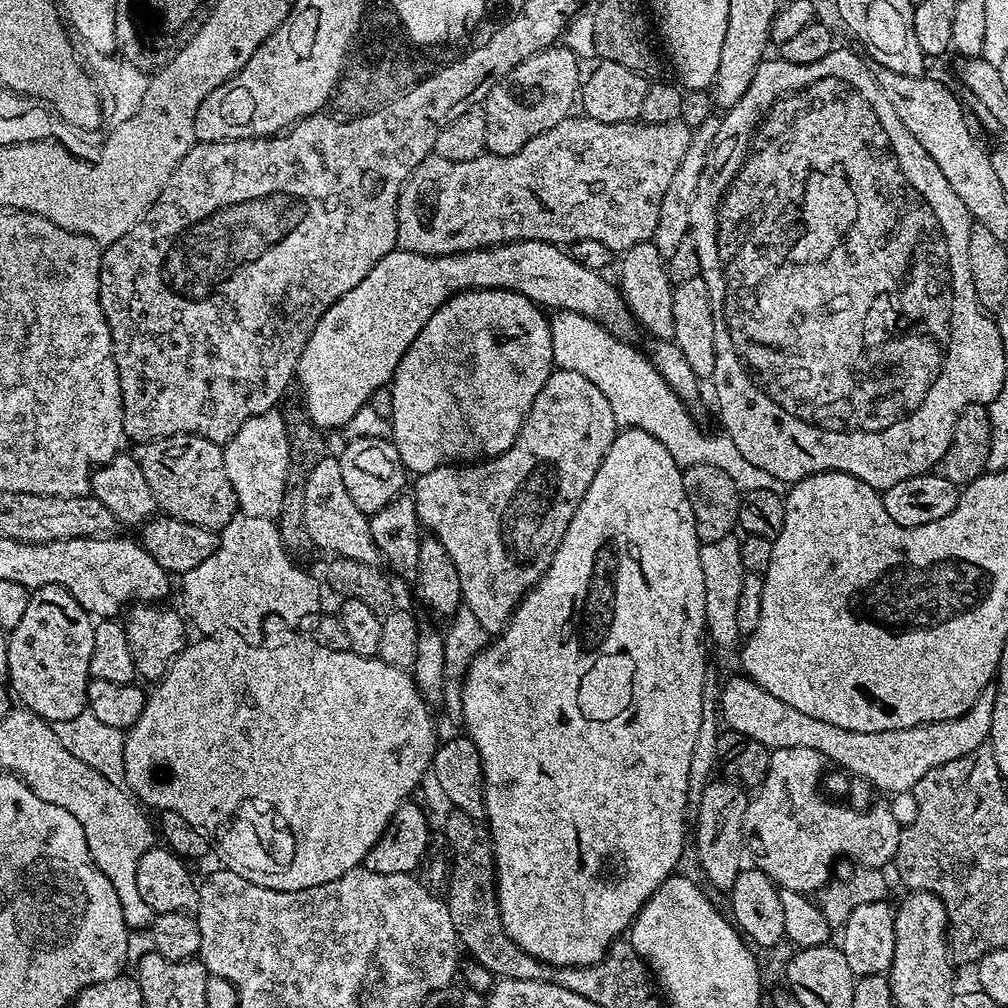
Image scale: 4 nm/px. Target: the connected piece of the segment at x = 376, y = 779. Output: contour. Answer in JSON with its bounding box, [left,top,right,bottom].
[123,634,436,874]

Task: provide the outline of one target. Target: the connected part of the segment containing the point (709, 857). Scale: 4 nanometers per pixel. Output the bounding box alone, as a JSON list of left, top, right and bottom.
[694,778,749,891]

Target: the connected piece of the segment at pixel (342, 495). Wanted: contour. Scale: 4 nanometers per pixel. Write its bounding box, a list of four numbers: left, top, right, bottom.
[306,454,382,565]

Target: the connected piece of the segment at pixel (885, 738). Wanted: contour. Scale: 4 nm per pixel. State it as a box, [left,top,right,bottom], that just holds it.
[718,674,995,794]

